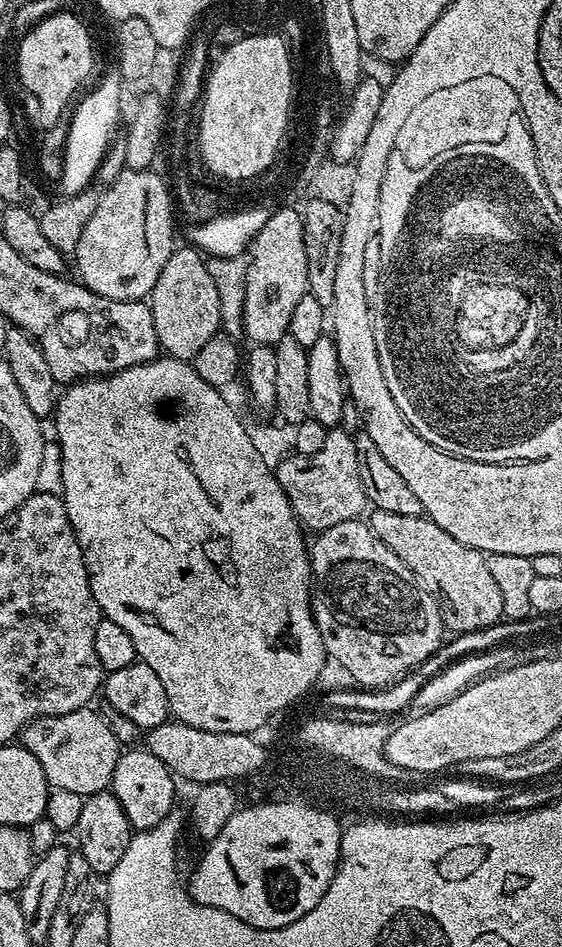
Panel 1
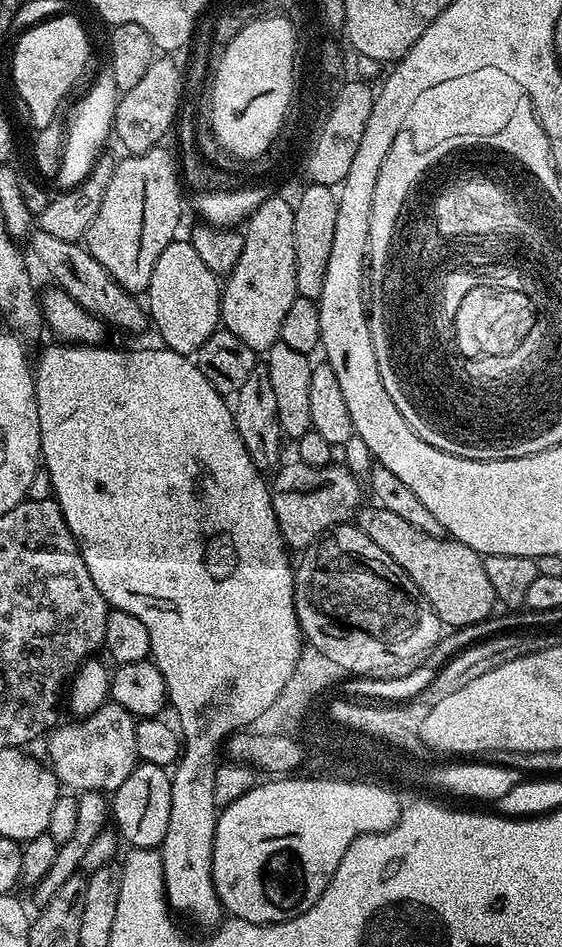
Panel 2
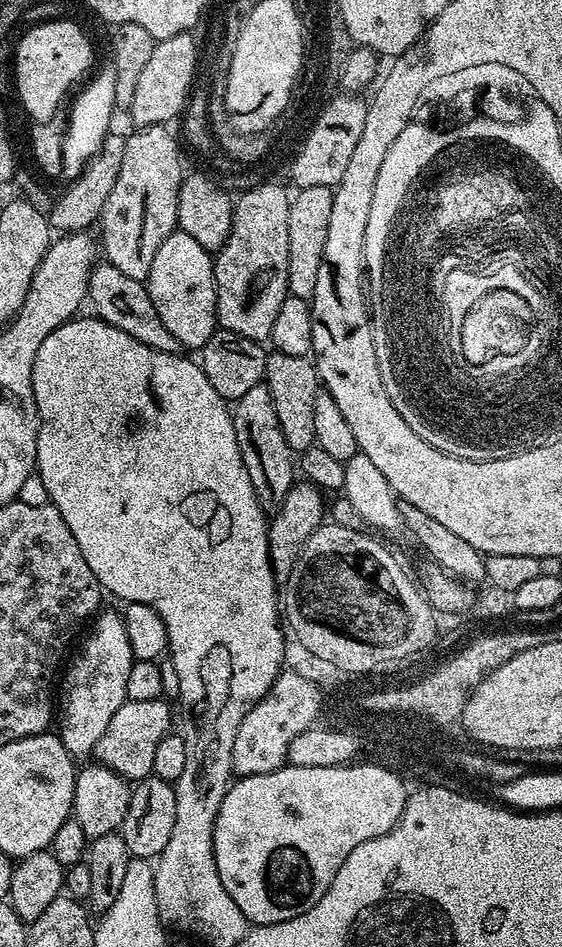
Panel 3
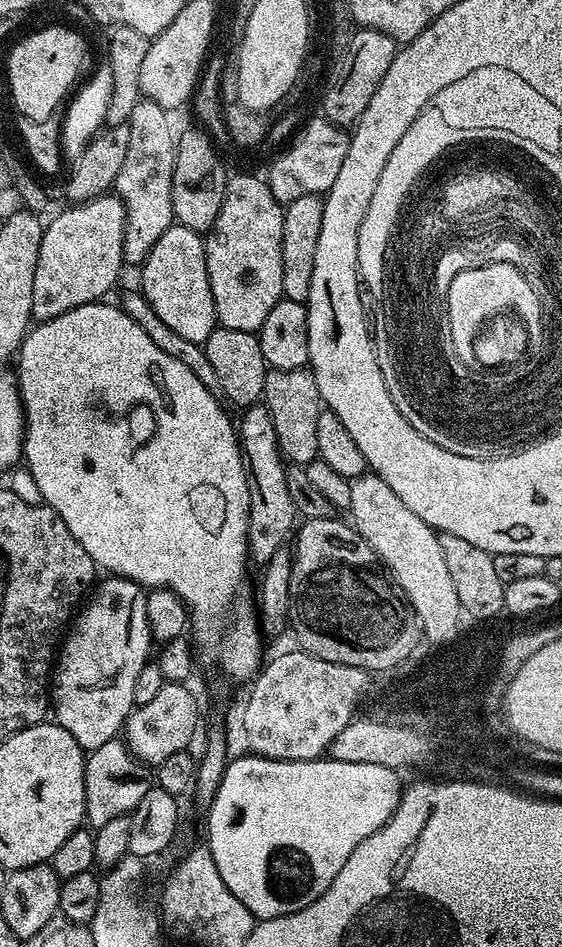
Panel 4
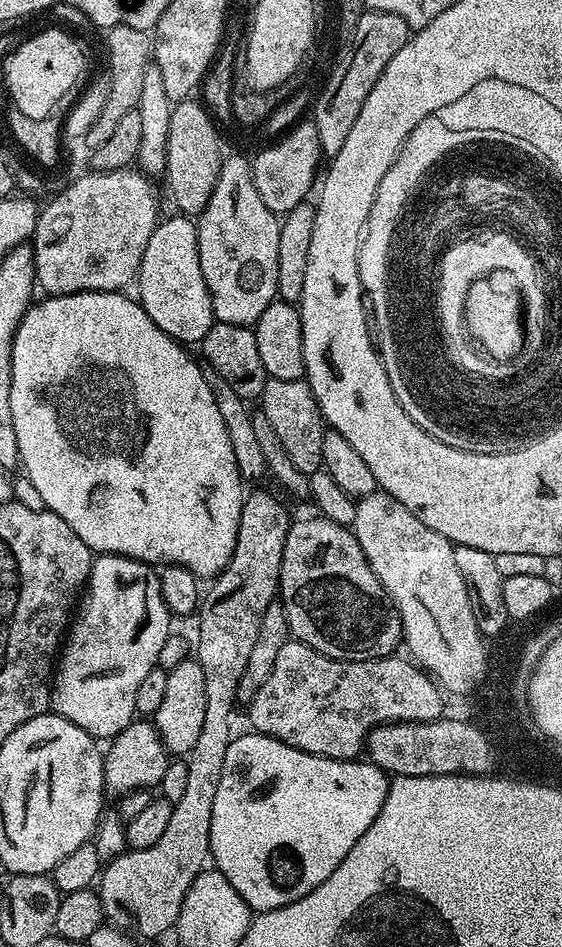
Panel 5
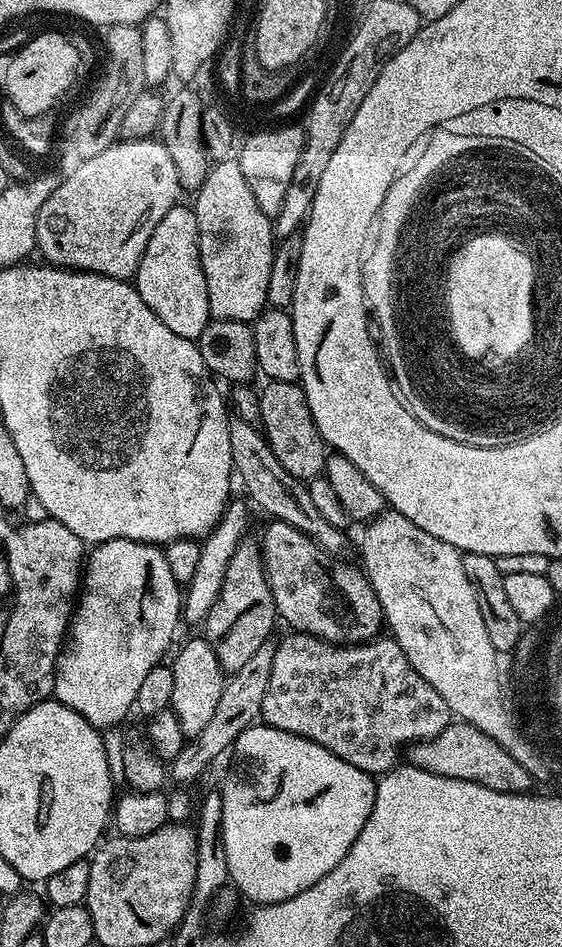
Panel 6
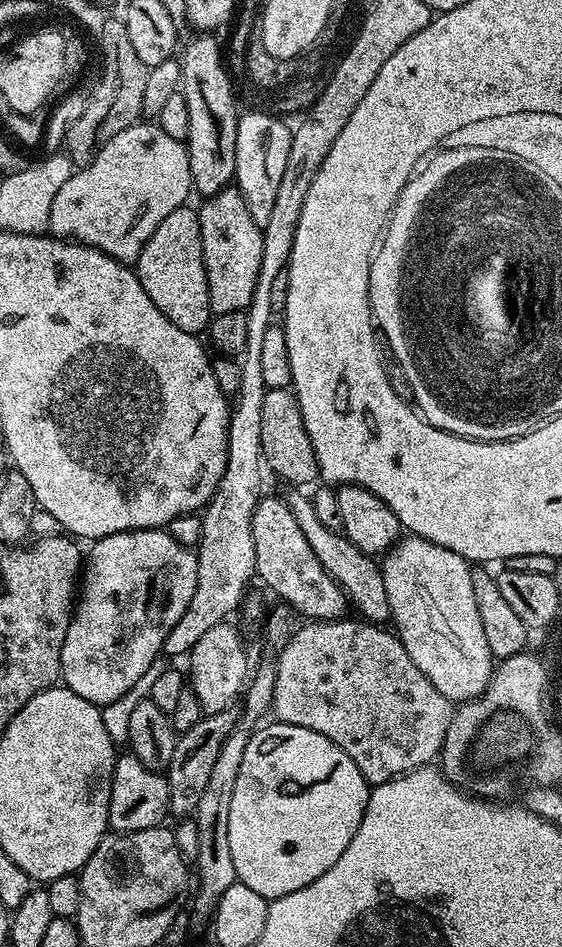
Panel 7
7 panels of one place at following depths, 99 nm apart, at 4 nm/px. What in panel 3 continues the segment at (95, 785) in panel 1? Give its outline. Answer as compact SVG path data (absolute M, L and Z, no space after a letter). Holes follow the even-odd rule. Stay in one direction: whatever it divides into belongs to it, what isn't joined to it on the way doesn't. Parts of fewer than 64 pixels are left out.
M164 698L150 702L125 700L122 706L118 706L118 714L110 718L110 726L106 726L106 732L98 738L95 759L129 782L145 780L152 775L154 754L162 738L169 735L171 728L168 727L172 724L172 712L166 701Z

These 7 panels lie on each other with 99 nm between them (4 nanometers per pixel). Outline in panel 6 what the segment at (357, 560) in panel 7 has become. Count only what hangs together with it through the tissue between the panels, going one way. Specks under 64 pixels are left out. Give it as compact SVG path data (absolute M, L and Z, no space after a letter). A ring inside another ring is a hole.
M232 418L228 421L230 430L230 454L232 455L232 466L235 475L244 483L244 488L248 491L247 499L253 505L257 504L262 511L272 520L281 520L294 530L306 534L313 540L322 551L328 553L333 558L340 558L348 548L348 532L342 528L330 526L326 518L322 518L320 511L314 506L310 499L310 490L307 483L294 474L289 474L282 462L274 458L274 450L270 450L268 439L257 425L250 422L242 422L239 418Z

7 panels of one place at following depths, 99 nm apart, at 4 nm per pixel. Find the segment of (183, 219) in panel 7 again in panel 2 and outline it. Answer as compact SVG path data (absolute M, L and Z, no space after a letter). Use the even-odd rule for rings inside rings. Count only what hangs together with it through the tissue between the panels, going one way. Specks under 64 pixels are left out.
M177 238L171 244L166 246L166 250L162 250L162 254L158 254L158 262L154 262L154 274L150 274L150 282L146 289L146 311L150 317L151 327L156 327L156 332L161 336L163 347L169 348L172 352L177 352L186 357L196 354L200 347L206 342L217 329L221 327L220 323L220 294L222 291L221 281L218 279L217 273L210 270L210 266L206 266L206 262L202 262L202 258L198 258L198 250L194 250L194 246L187 239Z

